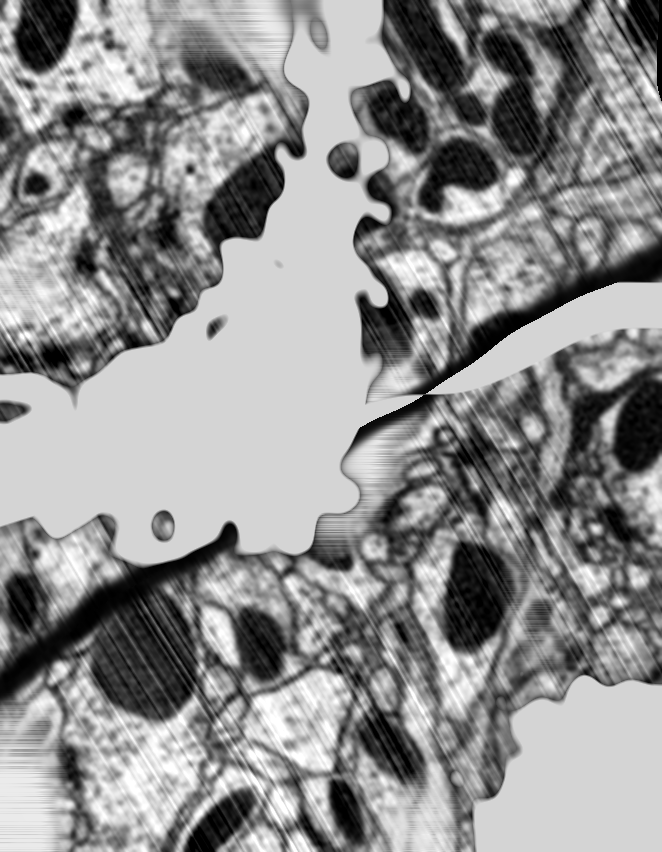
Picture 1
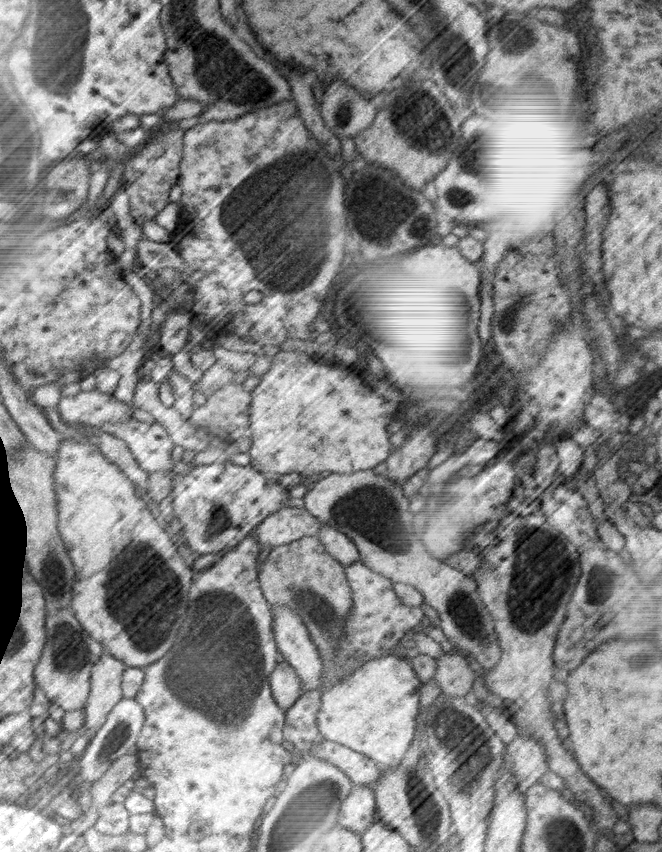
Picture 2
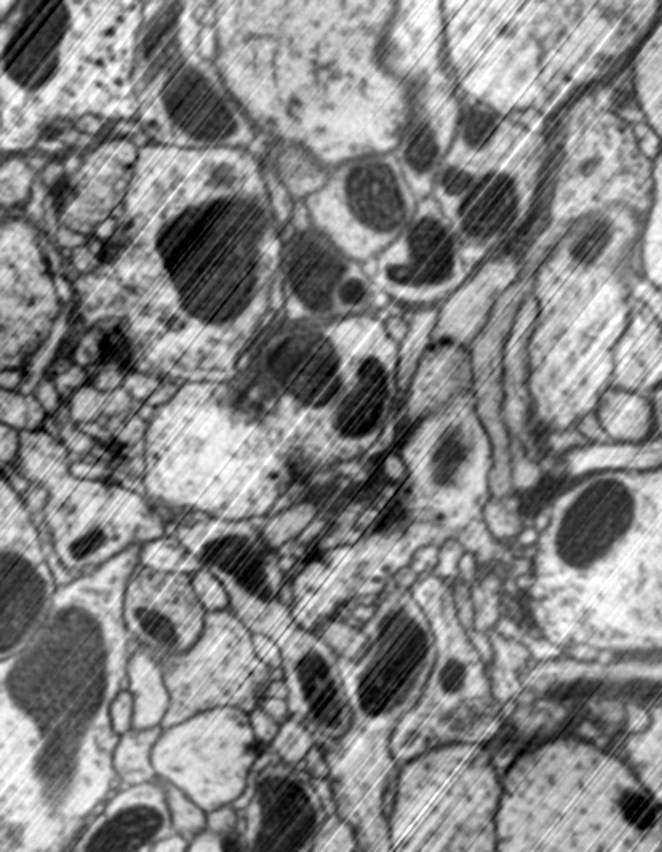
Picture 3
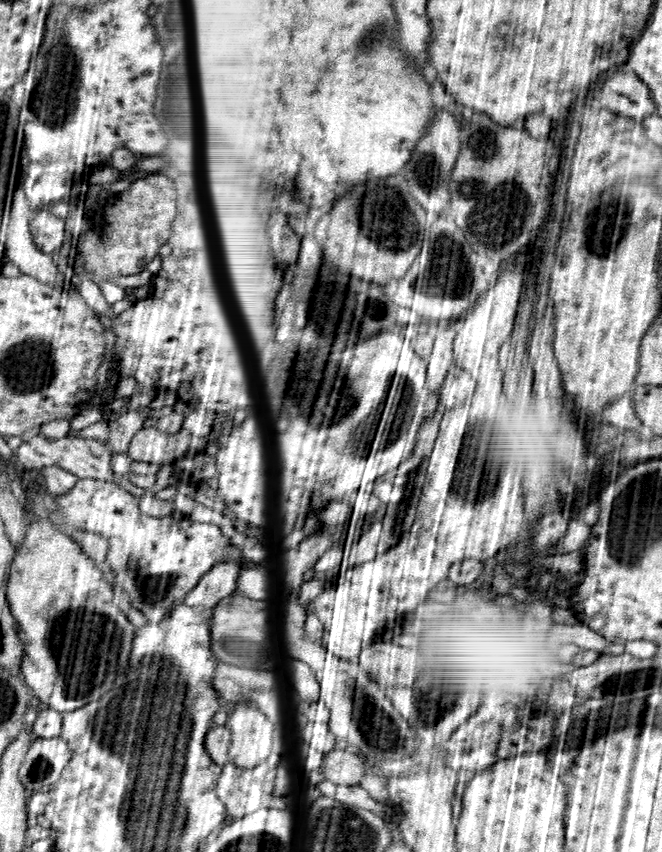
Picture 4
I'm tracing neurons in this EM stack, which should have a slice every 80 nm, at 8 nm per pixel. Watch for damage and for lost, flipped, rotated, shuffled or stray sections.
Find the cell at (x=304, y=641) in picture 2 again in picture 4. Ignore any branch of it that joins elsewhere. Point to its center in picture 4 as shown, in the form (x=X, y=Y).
(x=252, y=731)

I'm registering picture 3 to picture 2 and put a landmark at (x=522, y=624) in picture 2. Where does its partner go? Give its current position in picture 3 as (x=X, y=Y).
(x=368, y=701)

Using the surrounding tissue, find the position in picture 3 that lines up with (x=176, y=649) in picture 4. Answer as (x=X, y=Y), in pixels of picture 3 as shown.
(x=92, y=613)

